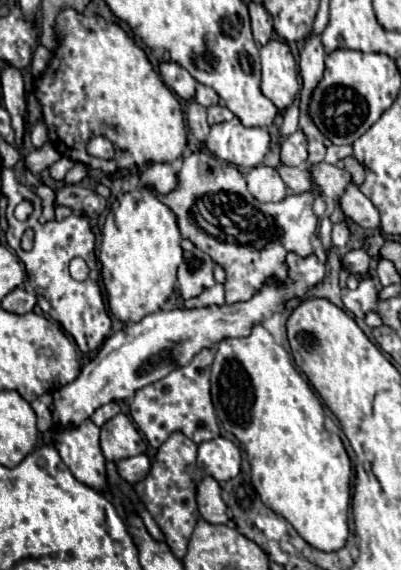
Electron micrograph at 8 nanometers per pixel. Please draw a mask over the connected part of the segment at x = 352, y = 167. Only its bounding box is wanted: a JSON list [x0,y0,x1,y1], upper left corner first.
[337,156,365,186]

